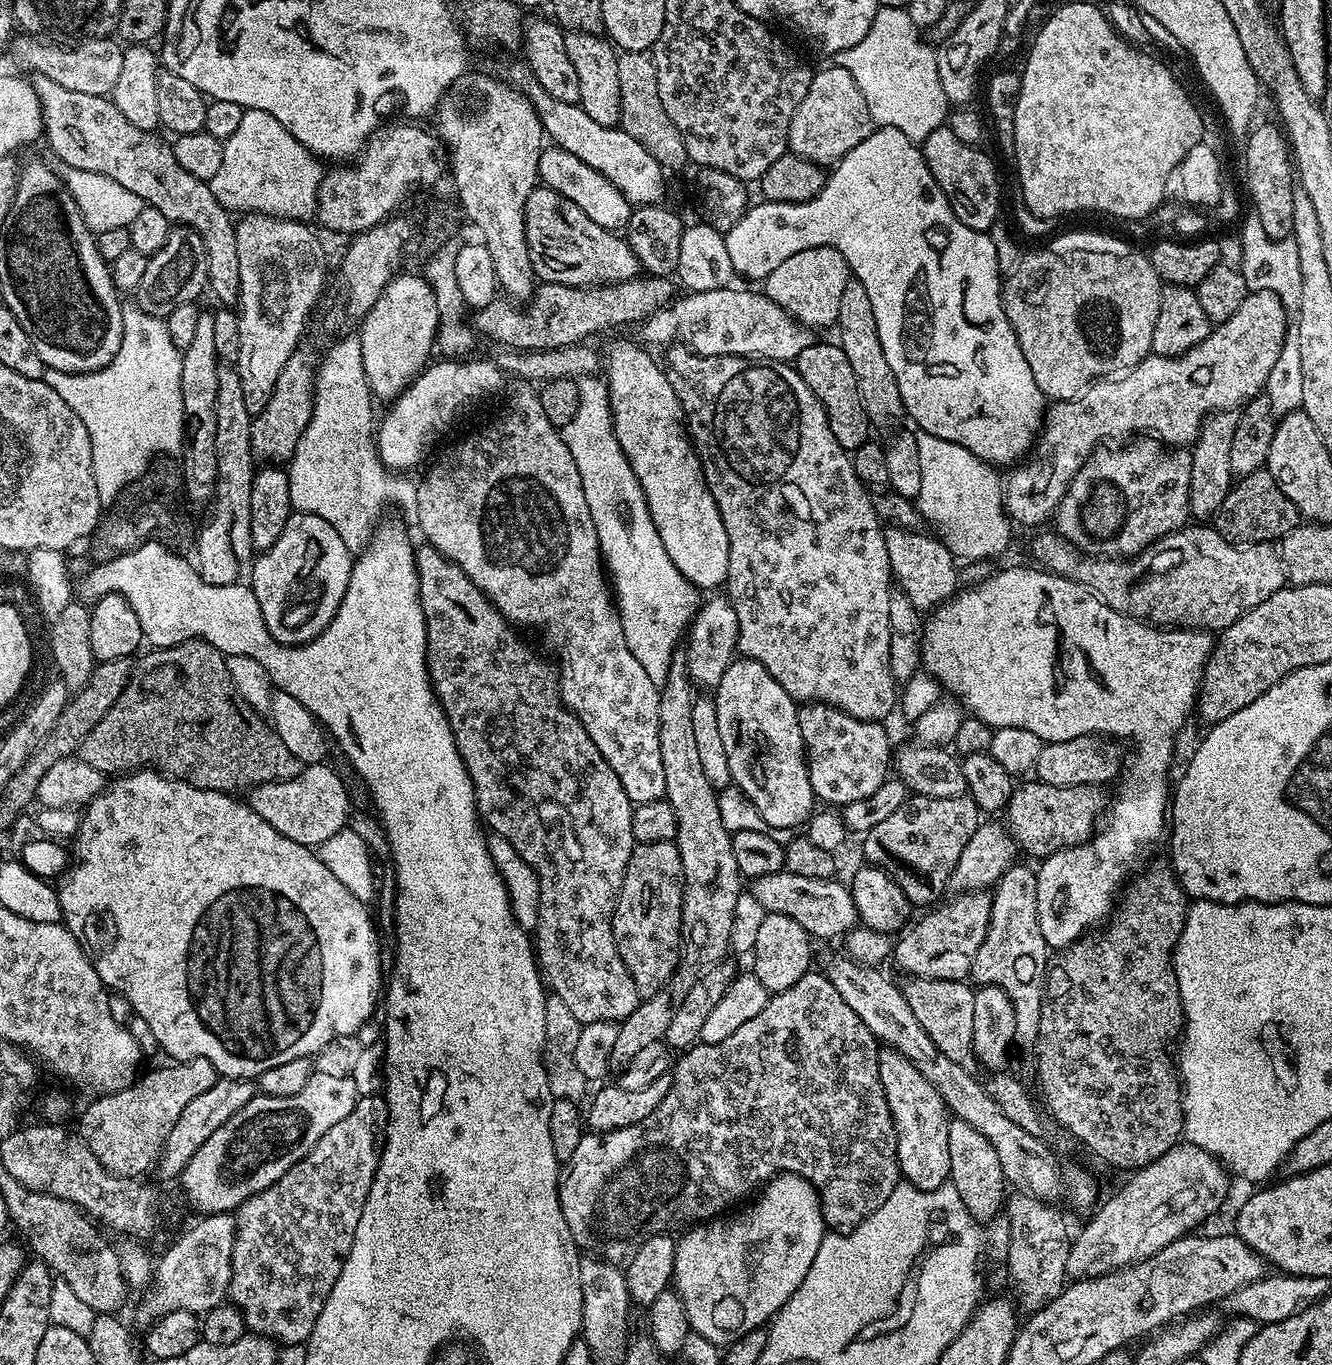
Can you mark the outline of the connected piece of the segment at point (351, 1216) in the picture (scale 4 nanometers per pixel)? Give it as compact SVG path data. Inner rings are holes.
M383 1095L359 1097L354 1110L350 1110L350 1114L346 1114L346 1118L342 1118L342 1122L330 1126L330 1130L326 1130L326 1134L322 1134L322 1138L318 1138L318 1142L312 1147L310 1154L306 1154L306 1158L302 1158L297 1164L290 1166L290 1170L286 1170L286 1174L282 1174L282 1178L278 1178L278 1182L274 1182L274 1186L254 1194L236 1209L232 1277L227 1299L235 1304L238 1310L242 1310L244 1327L249 1333L265 1336L280 1346L304 1344L310 1338L314 1322L318 1322L318 1318L322 1314L322 1306L326 1306L326 1298L330 1294L330 1290L334 1290L334 1282L338 1282L338 1274L342 1274L342 1266L350 1254L350 1246L354 1242L354 1230L358 1230L358 1218L362 1218L362 1206L366 1206L366 1194L370 1194L370 1182L374 1182L374 1174L378 1170L380 1150L384 1143L386 1129L388 1129L388 1103L384 1101Z

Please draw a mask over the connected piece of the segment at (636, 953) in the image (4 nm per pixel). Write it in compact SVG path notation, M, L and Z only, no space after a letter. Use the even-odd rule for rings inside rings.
M673 841L650 842L639 844L630 854L630 862L624 871L624 881L620 887L620 895L616 898L616 909L612 911L612 933L618 946L618 954L630 970L637 988L645 993L657 992L676 972L676 965L682 959L682 925L680 922L681 897L684 894L684 871L680 851ZM646 900L654 900L654 916L644 916Z

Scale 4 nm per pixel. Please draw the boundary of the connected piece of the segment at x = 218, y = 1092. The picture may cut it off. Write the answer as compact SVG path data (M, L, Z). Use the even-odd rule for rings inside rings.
M217 1078L214 1086L206 1090L206 1094L198 1094L194 1102L186 1102L186 1110L182 1110L174 1130L170 1130L170 1138L166 1138L154 1172L164 1180L175 1181L184 1173L184 1167L188 1165L190 1158L198 1154L198 1146L202 1146L202 1142L206 1142L206 1138L210 1138L210 1134L214 1134L218 1126L230 1122L230 1118L234 1118L234 1114L238 1114L242 1106L246 1106L246 1102L253 1100L256 1095L258 1095L258 1089L253 1081Z

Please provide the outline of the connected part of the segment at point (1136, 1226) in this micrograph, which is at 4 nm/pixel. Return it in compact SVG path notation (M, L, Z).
M1187 1142L1173 1144L1166 1154L1152 1160L1144 1168L1135 1169L1129 1176L1132 1177L1105 1204L1103 1201L1089 1215L1093 1216L1085 1222L1084 1229L1077 1236L1075 1233L1066 1258L1067 1275L1073 1281L1089 1280L1092 1276L1104 1276L1119 1268L1127 1268L1130 1264L1158 1254L1158 1250L1170 1246L1170 1242L1195 1233L1203 1220L1210 1219L1223 1206L1230 1181L1229 1173L1216 1157Z

